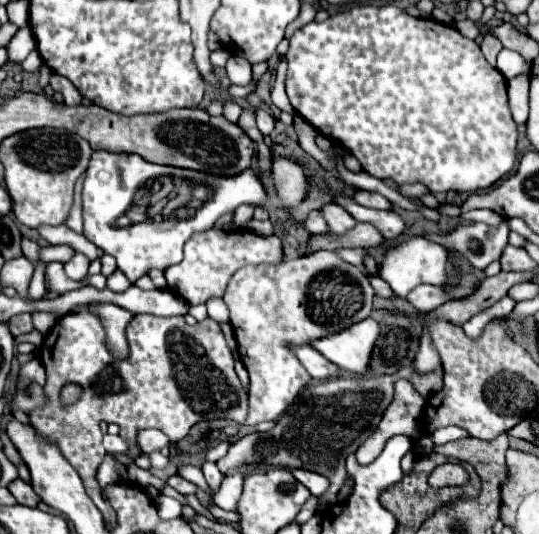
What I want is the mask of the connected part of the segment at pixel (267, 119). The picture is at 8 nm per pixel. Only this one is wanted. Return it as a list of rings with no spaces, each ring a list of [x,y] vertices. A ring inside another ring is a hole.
[[[257,110],[255,112],[255,116],[257,116],[257,128],[267,136],[267,134],[271,134],[273,132],[273,128],[275,128],[275,118],[267,112],[267,110]]]

